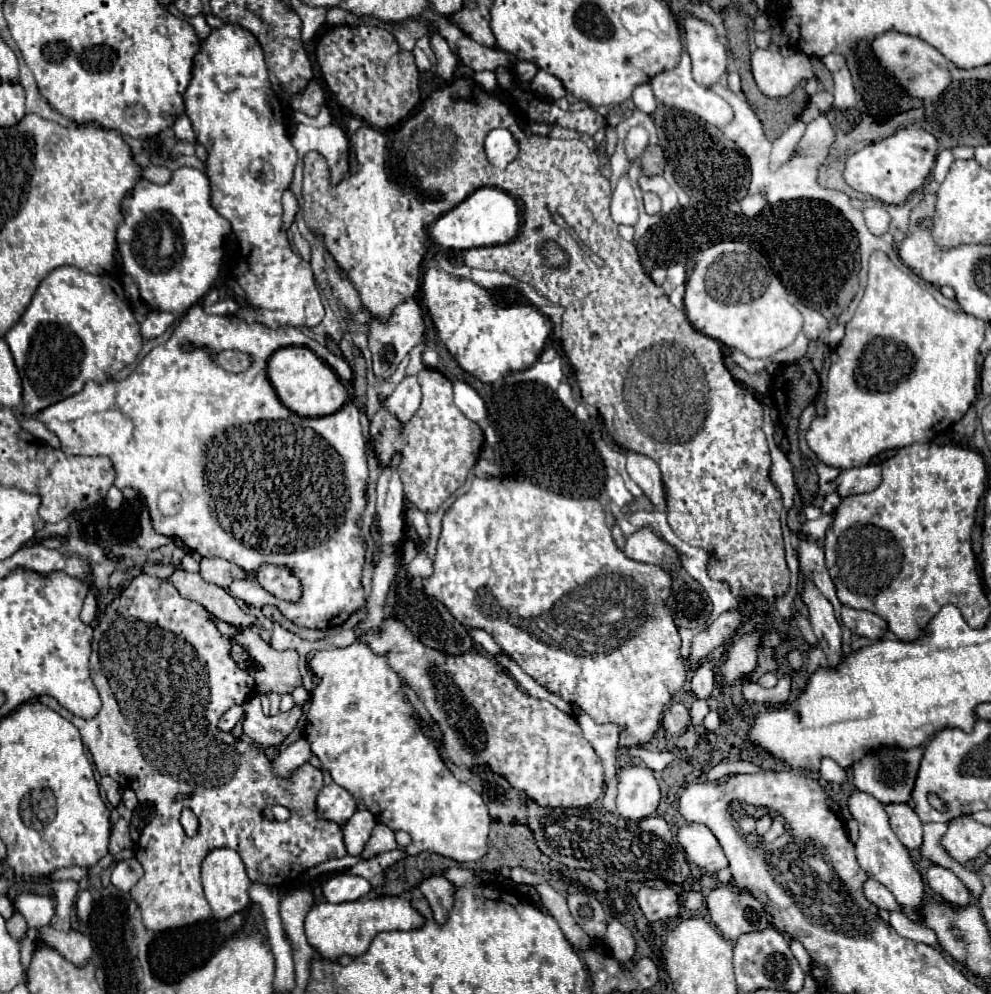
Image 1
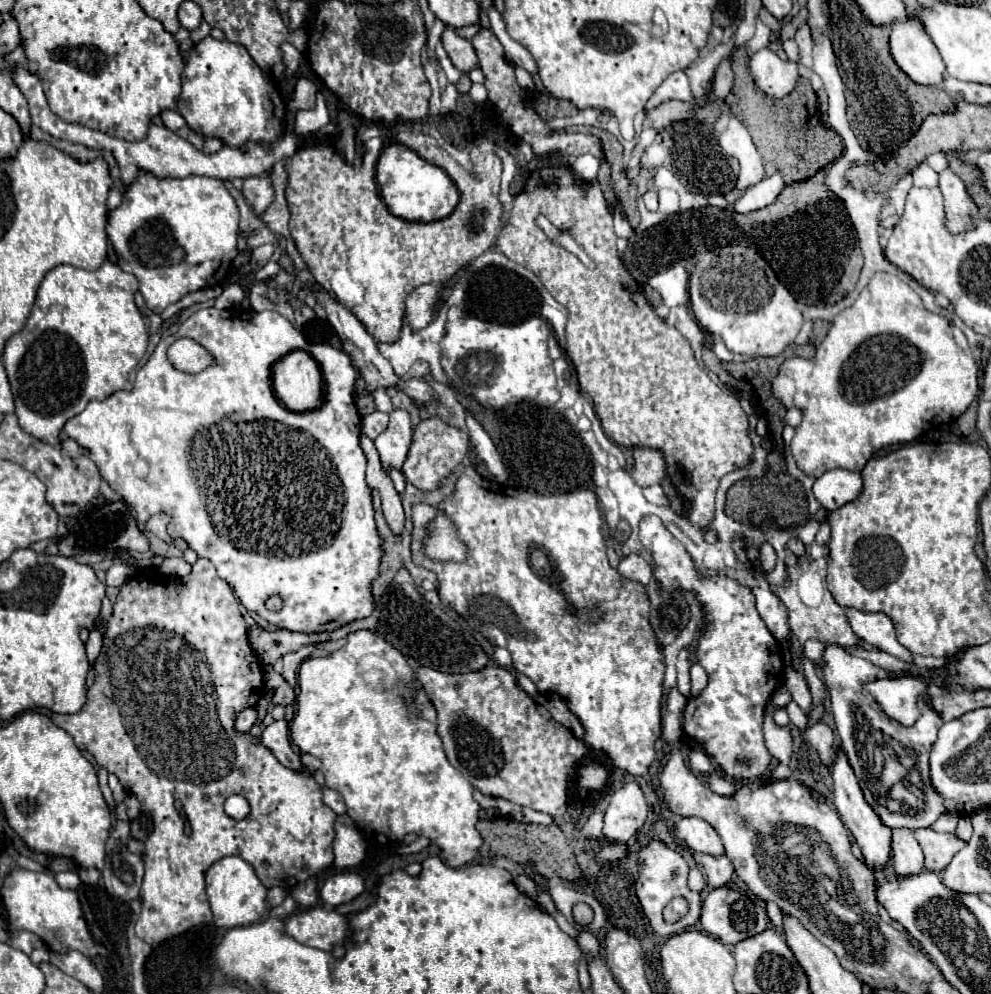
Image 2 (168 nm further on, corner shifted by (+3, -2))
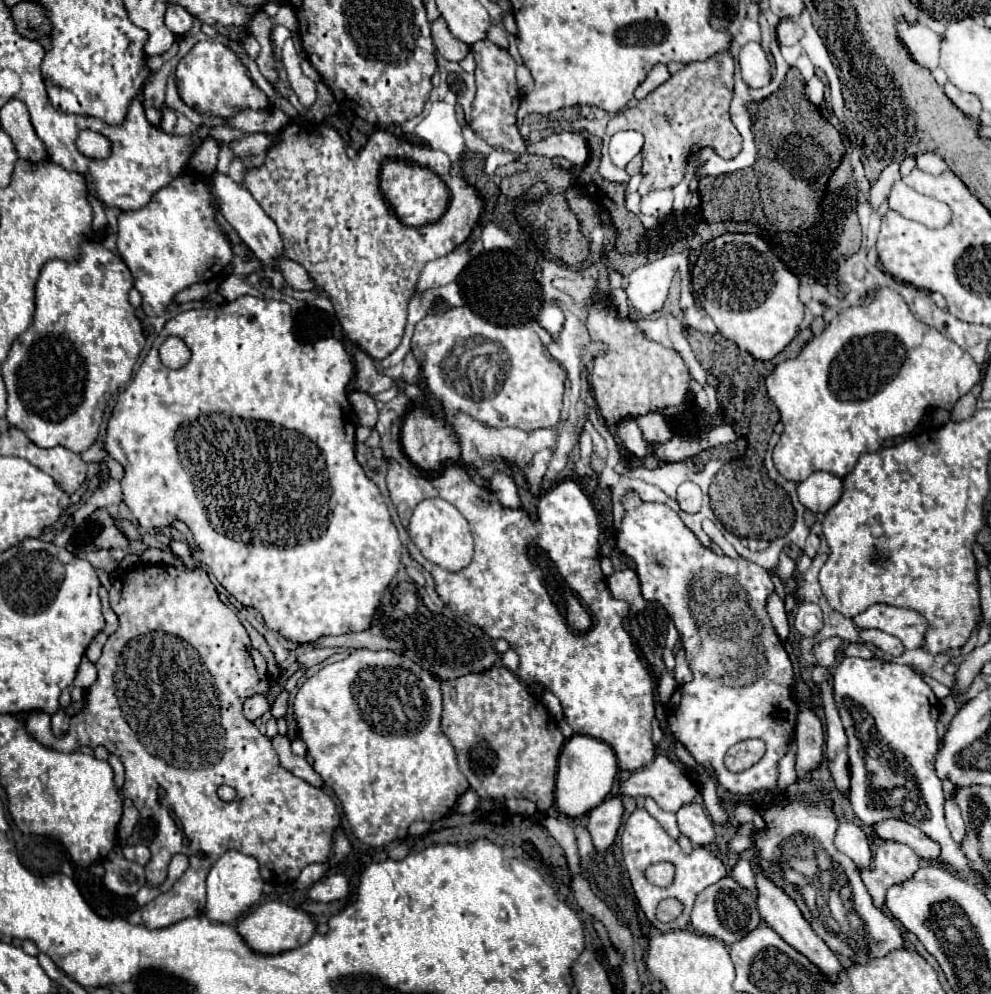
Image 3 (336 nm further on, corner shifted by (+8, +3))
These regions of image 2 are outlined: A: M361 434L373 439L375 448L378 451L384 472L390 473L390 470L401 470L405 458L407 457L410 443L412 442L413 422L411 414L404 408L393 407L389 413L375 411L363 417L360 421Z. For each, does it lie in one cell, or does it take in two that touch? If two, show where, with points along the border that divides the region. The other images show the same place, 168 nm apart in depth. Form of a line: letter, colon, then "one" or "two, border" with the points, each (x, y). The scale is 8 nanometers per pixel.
A: two, border (389, 413), (385, 428), (373, 439)

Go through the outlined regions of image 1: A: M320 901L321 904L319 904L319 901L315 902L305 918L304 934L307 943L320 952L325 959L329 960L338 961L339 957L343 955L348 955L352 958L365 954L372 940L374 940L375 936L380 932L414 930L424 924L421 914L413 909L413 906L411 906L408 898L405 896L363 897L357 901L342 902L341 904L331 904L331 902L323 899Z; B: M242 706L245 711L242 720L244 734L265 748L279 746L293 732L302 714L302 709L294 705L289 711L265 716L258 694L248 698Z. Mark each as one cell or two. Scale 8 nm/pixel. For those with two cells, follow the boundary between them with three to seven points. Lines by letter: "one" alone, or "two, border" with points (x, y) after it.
A: one
B: one

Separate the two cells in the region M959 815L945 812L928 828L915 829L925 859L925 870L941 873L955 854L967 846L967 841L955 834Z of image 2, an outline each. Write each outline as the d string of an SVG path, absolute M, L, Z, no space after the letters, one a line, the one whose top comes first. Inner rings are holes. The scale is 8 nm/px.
M945 812L936 822L930 826L931 830L938 833L952 833L956 831L959 822L959 815Z
M928 828L915 829L925 859L925 870L941 873L950 865L955 854L967 846L967 841L958 838L955 832L938 833Z

